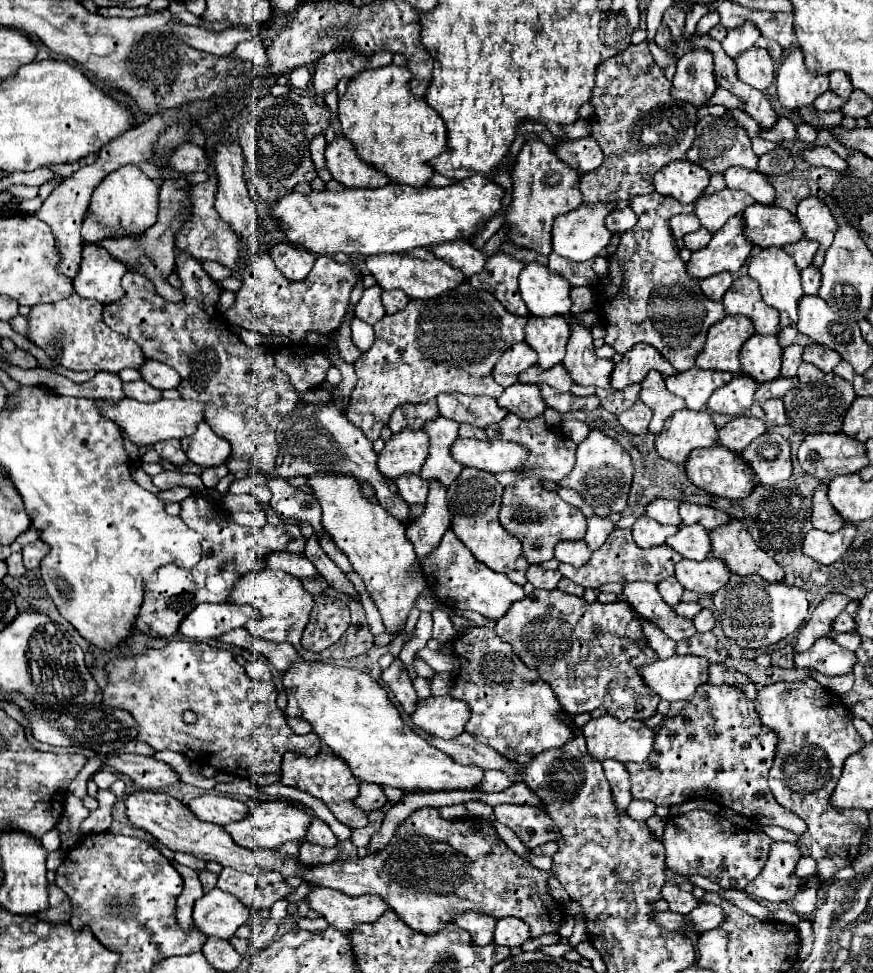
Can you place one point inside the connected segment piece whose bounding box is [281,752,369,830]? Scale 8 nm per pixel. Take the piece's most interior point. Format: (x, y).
(324, 776)

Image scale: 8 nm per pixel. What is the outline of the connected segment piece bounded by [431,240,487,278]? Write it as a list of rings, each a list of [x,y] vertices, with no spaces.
[[[457,240],[451,244],[439,244],[435,248],[431,248],[431,252],[435,252],[435,256],[439,256],[439,260],[447,260],[447,264],[459,268],[465,278],[471,278],[479,272],[483,272],[485,268],[485,254],[477,248],[473,248],[469,242],[465,240]]]

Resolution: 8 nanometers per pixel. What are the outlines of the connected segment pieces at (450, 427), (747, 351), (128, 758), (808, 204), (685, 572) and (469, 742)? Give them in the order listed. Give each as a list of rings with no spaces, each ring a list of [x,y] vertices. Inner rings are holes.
[[[435,418],[423,426],[431,440],[431,452],[423,464],[421,478],[435,478],[441,484],[449,486],[459,476],[461,468],[457,460],[451,456],[451,446],[457,440],[459,424],[451,422],[447,418]]]
[[[753,334],[739,354],[741,374],[753,378],[757,384],[775,380],[781,370],[781,352],[783,348],[779,346],[777,336]]]
[[[119,754],[105,760],[115,772],[129,776],[137,786],[147,790],[157,790],[163,786],[171,786],[179,782],[179,774],[173,766],[155,760],[153,756],[137,756],[137,754]]]
[[[813,196],[799,202],[797,218],[799,218],[801,228],[805,232],[805,238],[819,242],[819,250],[813,258],[813,266],[821,268],[825,250],[829,248],[829,244],[837,232],[837,222],[831,216],[829,208],[821,200],[815,200]]]
[[[683,558],[675,564],[675,578],[685,590],[697,594],[715,594],[727,584],[729,572],[727,566],[717,558],[707,558],[701,562]]]
[[[467,732],[459,734],[455,740],[439,740],[435,736],[427,736],[427,742],[431,746],[435,746],[437,750],[453,756],[455,762],[477,764],[477,766],[481,766],[485,770],[487,768],[503,770],[503,772],[507,772],[507,776],[511,776],[511,780],[517,782],[517,768],[507,758],[503,758],[499,752],[495,752],[487,744],[481,744],[479,740],[475,740]]]

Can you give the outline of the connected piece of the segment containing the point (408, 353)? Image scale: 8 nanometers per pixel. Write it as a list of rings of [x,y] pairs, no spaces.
[[[469,282],[459,284],[459,288],[455,288],[455,290],[451,290],[451,292],[445,292],[443,296],[437,296],[435,300],[411,300],[409,306],[407,306],[403,312],[397,312],[397,314],[393,314],[393,316],[383,316],[383,320],[379,320],[379,322],[373,326],[373,330],[375,330],[375,342],[373,342],[373,346],[355,362],[357,384],[355,384],[353,392],[351,392],[349,406],[345,408],[347,420],[353,422],[357,428],[361,428],[363,434],[365,434],[371,442],[375,442],[375,440],[381,436],[383,426],[387,426],[393,410],[399,408],[399,406],[403,406],[403,404],[427,402],[427,400],[437,398],[437,396],[443,394],[443,392],[461,392],[461,394],[469,394],[469,396],[491,396],[491,398],[499,398],[499,396],[503,394],[503,386],[499,386],[499,384],[491,378],[491,370],[493,370],[495,362],[501,358],[501,354],[503,354],[509,346],[513,346],[513,344],[517,344],[517,342],[523,342],[527,322],[529,322],[529,318],[519,318],[519,316],[509,314],[509,312],[503,308],[503,304],[499,304],[499,300],[495,300],[495,296],[491,296],[489,292],[473,290],[473,288],[469,286]]]

